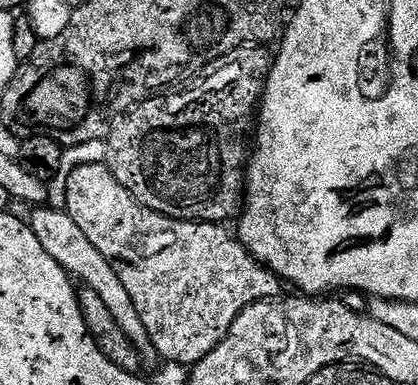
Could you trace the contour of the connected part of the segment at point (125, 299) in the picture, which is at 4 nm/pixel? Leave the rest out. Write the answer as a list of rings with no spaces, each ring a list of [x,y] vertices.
[[[38,207],[29,214],[28,224],[30,232],[36,235],[36,239],[40,239],[40,247],[44,247],[44,251],[48,251],[48,255],[52,255],[52,259],[56,259],[56,263],[60,263],[66,268],[71,278],[77,279],[79,282],[82,280],[81,284],[85,288],[96,291],[96,295],[100,295],[100,299],[108,307],[109,313],[116,318],[120,331],[124,331],[124,335],[128,335],[128,339],[132,339],[132,347],[136,347],[143,362],[157,362],[159,360],[158,352],[152,339],[148,339],[148,331],[144,328],[139,313],[136,312],[136,303],[132,303],[132,295],[128,295],[124,283],[120,283],[120,275],[116,275],[116,271],[112,271],[108,259],[104,259],[104,255],[100,255],[100,251],[96,251],[96,246],[88,240],[88,235],[84,235],[84,231],[80,231],[76,219],[72,219],[65,209]]]

